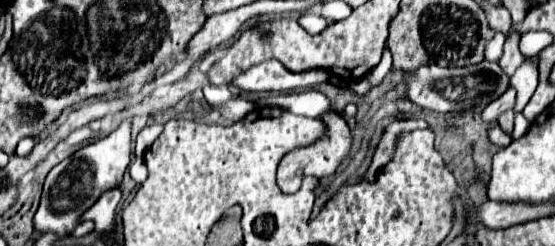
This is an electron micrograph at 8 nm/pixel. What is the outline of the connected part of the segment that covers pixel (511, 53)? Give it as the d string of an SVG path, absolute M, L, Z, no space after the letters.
M510 31L510 37L508 37L506 43L504 43L504 55L502 55L502 59L498 61L498 65L504 69L504 73L506 73L508 77L512 77L514 71L516 71L524 61L532 61L532 63L536 63L536 57L532 57L532 59L524 59L524 55L518 51L518 41L520 41L518 33Z

